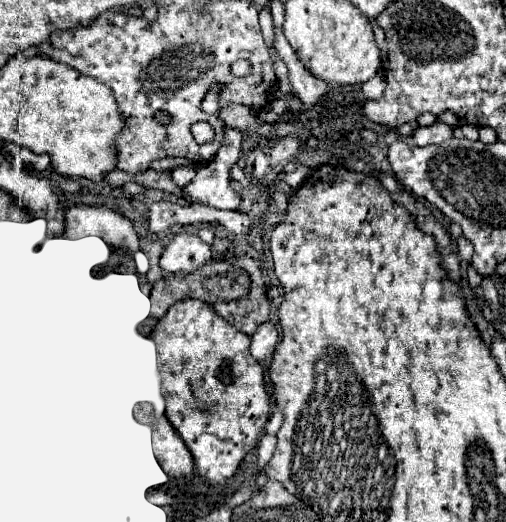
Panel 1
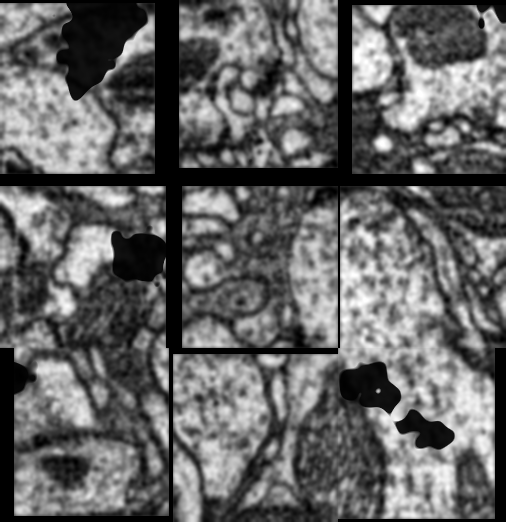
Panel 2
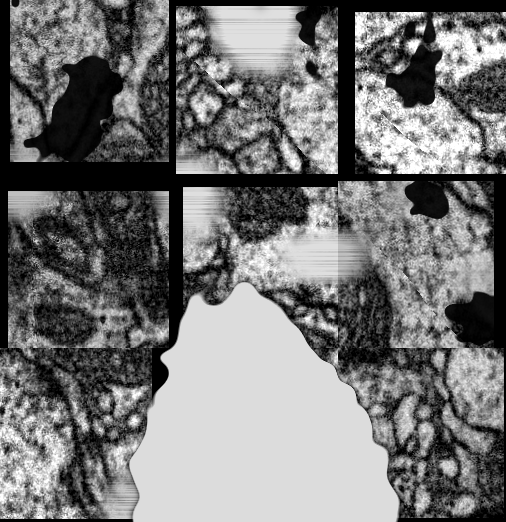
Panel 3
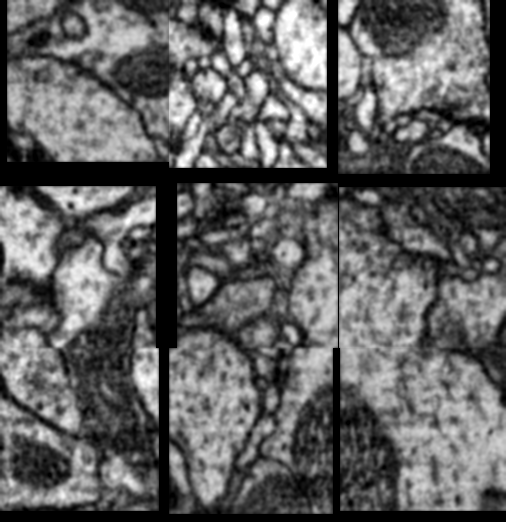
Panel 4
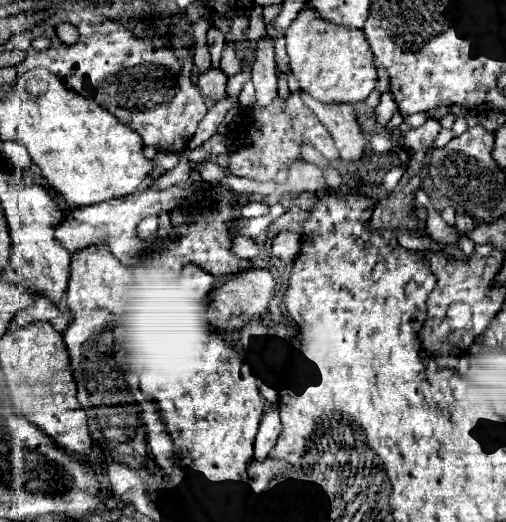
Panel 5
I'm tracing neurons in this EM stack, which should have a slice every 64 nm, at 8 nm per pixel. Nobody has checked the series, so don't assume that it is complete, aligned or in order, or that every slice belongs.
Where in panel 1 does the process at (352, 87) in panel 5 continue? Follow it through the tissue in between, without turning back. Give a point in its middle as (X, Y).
(330, 36)

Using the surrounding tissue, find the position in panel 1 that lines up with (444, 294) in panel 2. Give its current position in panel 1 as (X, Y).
(441, 283)

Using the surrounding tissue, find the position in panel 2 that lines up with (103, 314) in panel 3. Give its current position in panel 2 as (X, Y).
(103, 459)

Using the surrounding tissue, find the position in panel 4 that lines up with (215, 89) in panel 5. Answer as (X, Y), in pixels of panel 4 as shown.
(204, 82)

